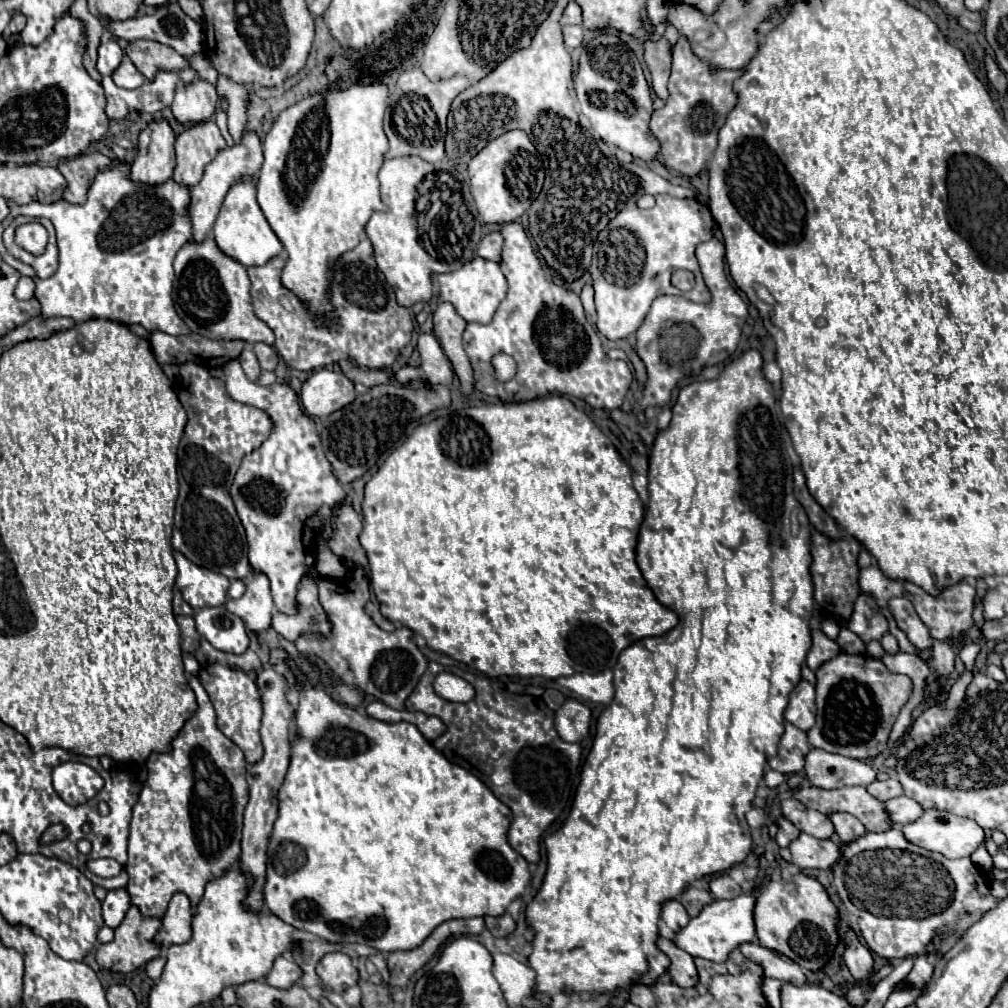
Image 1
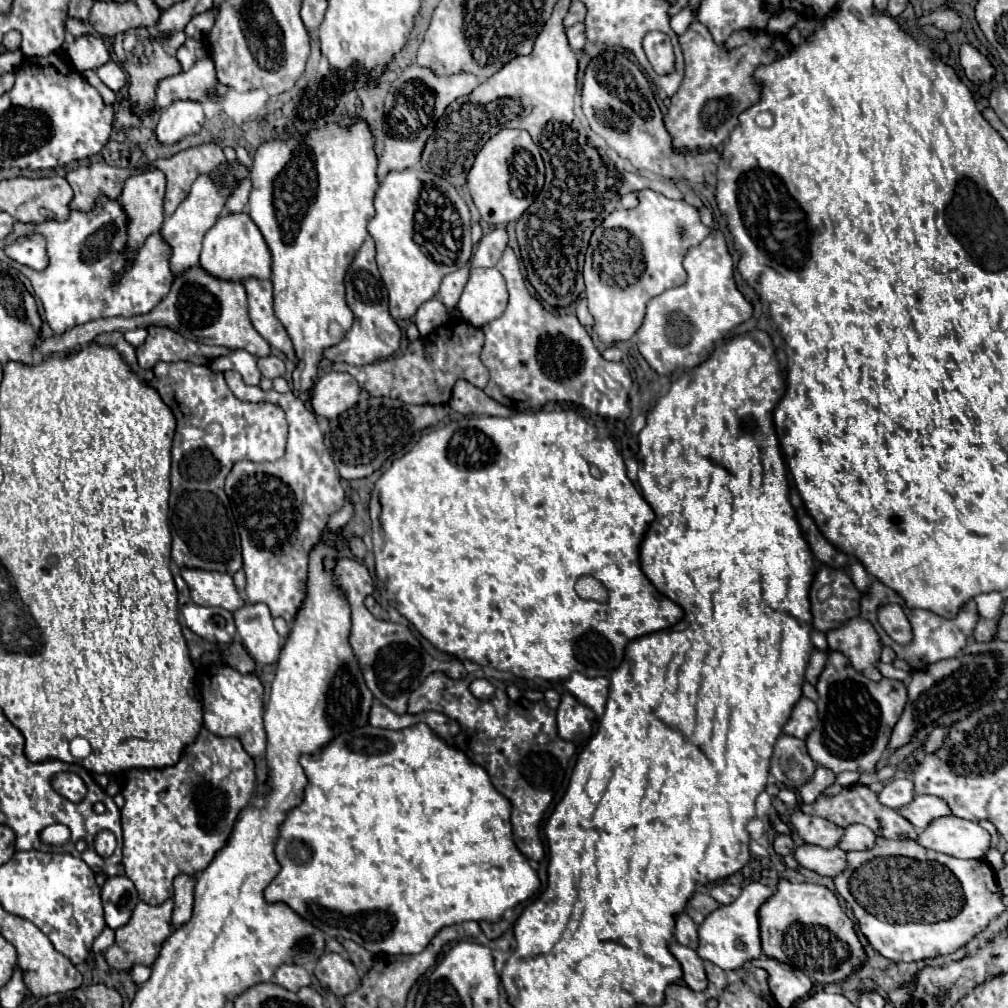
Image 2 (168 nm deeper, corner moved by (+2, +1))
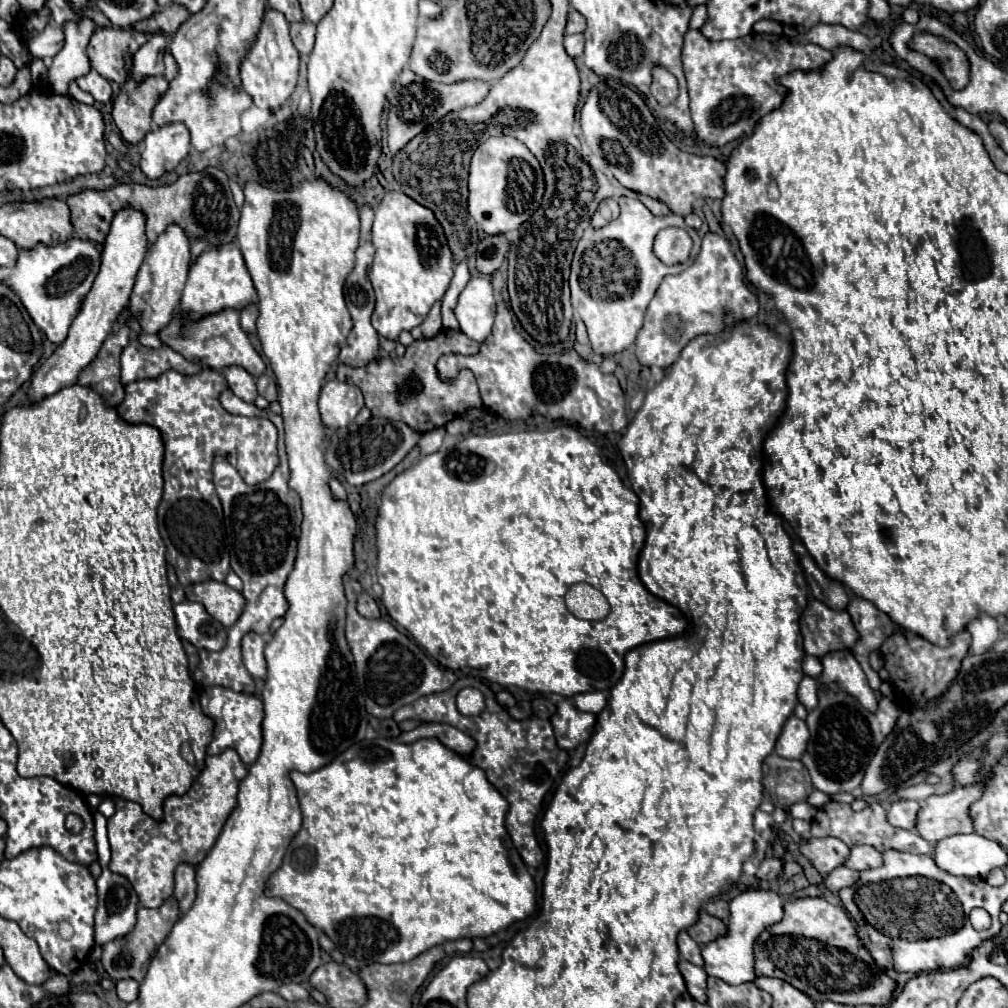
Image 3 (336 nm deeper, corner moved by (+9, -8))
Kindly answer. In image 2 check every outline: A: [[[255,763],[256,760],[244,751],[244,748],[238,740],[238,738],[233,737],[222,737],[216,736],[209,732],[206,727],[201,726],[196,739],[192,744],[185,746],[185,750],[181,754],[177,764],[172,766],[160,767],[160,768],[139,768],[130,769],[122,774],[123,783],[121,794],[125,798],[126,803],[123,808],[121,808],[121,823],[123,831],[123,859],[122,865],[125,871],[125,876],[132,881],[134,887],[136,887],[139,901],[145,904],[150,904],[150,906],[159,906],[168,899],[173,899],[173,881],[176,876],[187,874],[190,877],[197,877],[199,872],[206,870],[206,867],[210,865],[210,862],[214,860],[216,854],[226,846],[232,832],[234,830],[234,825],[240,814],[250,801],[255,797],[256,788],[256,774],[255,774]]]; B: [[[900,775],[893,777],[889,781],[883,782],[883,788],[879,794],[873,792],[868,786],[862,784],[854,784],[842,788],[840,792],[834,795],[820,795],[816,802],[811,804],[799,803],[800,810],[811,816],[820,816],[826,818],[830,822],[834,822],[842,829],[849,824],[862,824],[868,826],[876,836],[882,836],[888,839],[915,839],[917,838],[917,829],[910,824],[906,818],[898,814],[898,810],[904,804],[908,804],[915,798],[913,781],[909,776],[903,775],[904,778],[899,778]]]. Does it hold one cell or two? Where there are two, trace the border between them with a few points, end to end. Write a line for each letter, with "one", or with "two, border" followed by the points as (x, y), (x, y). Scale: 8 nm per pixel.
A: one
B: two, border (877, 794), (876, 797), (882, 804), (897, 811)

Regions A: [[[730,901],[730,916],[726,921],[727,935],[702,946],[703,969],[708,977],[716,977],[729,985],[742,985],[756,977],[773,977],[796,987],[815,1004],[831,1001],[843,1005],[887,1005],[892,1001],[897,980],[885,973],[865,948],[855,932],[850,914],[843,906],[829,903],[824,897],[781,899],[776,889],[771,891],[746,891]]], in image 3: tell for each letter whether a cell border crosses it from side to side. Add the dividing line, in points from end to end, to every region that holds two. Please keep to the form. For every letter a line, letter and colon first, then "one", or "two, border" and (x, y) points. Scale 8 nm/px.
A: two, border (785, 899), (782, 918), (767, 926), (753, 944), (753, 969), (756, 976)

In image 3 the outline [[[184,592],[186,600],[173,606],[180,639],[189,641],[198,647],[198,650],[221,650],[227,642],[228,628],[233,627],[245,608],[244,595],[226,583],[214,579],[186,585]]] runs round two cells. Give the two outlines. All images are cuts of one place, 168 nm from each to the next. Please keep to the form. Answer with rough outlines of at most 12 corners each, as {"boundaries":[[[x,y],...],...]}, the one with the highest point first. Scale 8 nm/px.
{"boundaries":[[[214,579],[186,585],[186,600],[201,603],[225,628],[246,604],[241,592]],[[197,601],[173,606],[178,635],[198,650],[221,650],[228,628]]]}

